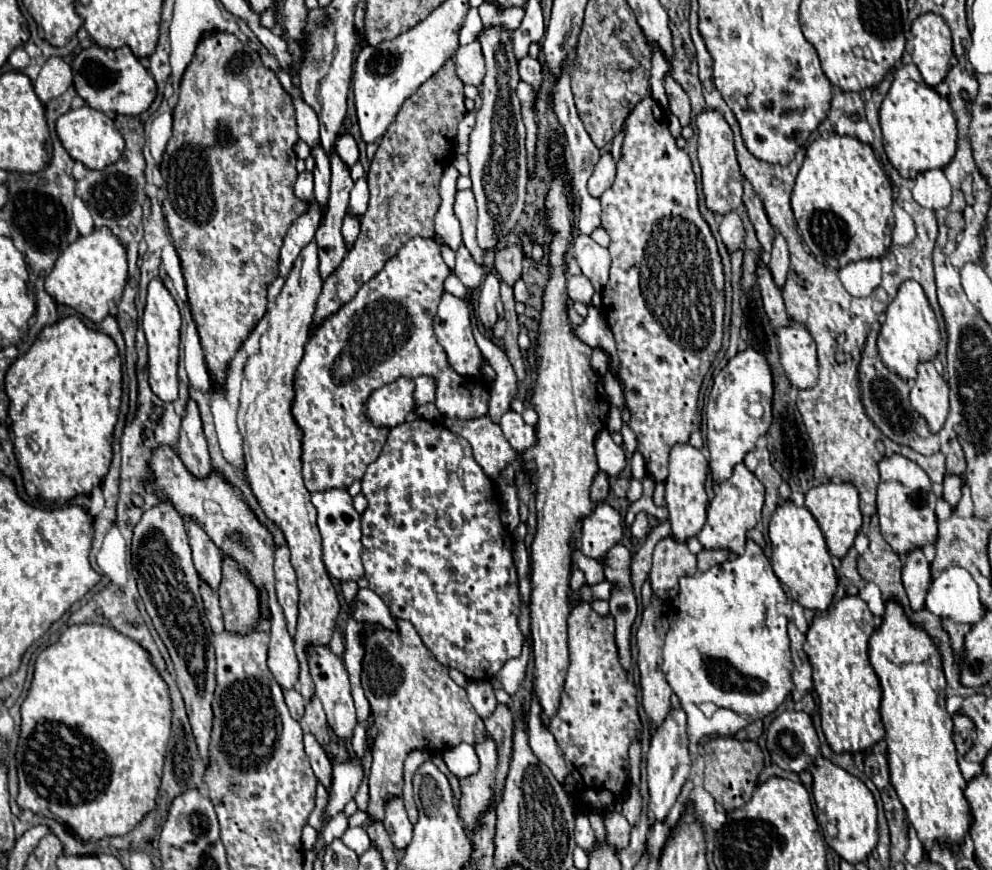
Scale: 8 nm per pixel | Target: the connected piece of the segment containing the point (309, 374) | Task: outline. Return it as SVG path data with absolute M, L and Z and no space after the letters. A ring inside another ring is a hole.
M415 237L415 239L407 241L407 243L397 251L397 255L391 257L391 259L385 263L385 267L357 291L357 295L355 295L349 303L345 303L335 315L327 317L327 319L319 325L319 329L317 329L313 335L309 335L307 345L305 345L305 355L303 355L301 363L299 363L299 367L297 367L297 373L295 373L295 403L293 403L291 413L293 413L295 421L297 421L297 425L303 429L303 455L301 455L301 459L303 459L303 479L305 479L305 487L307 487L311 493L315 493L315 491L325 491L325 489L337 489L337 487L347 489L355 479L361 479L363 473L365 473L365 469L367 469L367 465L369 465L371 461L375 461L375 457L379 457L381 447L383 447L383 443L385 443L385 439L387 439L387 431L385 431L385 429L377 429L377 427L373 427L373 425L367 421L367 417L365 417L365 401L367 401L367 397L371 395L373 389L383 387L383 385L387 385L387 383L391 383L391 381L397 381L399 377L409 377L409 379L415 379L415 377L419 377L419 375L435 377L435 385L437 385L437 399L435 399L435 405L437 405L437 409L439 409L439 413L441 413L443 417L467 421L467 419L471 419L471 417L483 417L483 415L487 415L487 411L489 411L489 385L485 387L485 383L483 383L481 379L475 381L475 379L469 379L469 377L463 377L463 375L455 373L455 369L451 369L451 365L447 365L447 355L443 353L443 347L435 341L433 319L435 319L437 305L439 305L439 301L441 301L441 295L443 295L443 281L445 281L449 275L451 275L451 269L445 265L445 261L443 261L443 257L441 257L441 253L439 253L437 241L435 241L435 239Z

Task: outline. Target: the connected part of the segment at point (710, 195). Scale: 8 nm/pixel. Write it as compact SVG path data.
M707 109L699 113L697 117L697 129L699 129L699 147L697 147L697 159L701 165L703 173L703 195L705 195L705 205L709 211L715 215L725 215L729 211L735 211L741 205L743 197L743 175L739 171L739 163L735 157L735 147L733 147L733 131L723 119L719 111Z

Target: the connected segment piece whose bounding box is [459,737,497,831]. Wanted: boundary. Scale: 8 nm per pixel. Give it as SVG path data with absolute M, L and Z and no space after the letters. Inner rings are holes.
M487 737L481 745L475 745L475 751L481 761L481 769L467 777L461 779L461 809L459 817L465 823L465 829L475 829L477 815L485 811L491 803L493 797L493 785L495 785L495 767L497 767L497 747L495 743Z

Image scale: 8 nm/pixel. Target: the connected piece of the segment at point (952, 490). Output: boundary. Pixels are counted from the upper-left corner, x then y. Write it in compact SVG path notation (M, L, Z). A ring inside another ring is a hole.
M947 475L943 481L943 499L955 507L961 499L961 477L959 475Z

